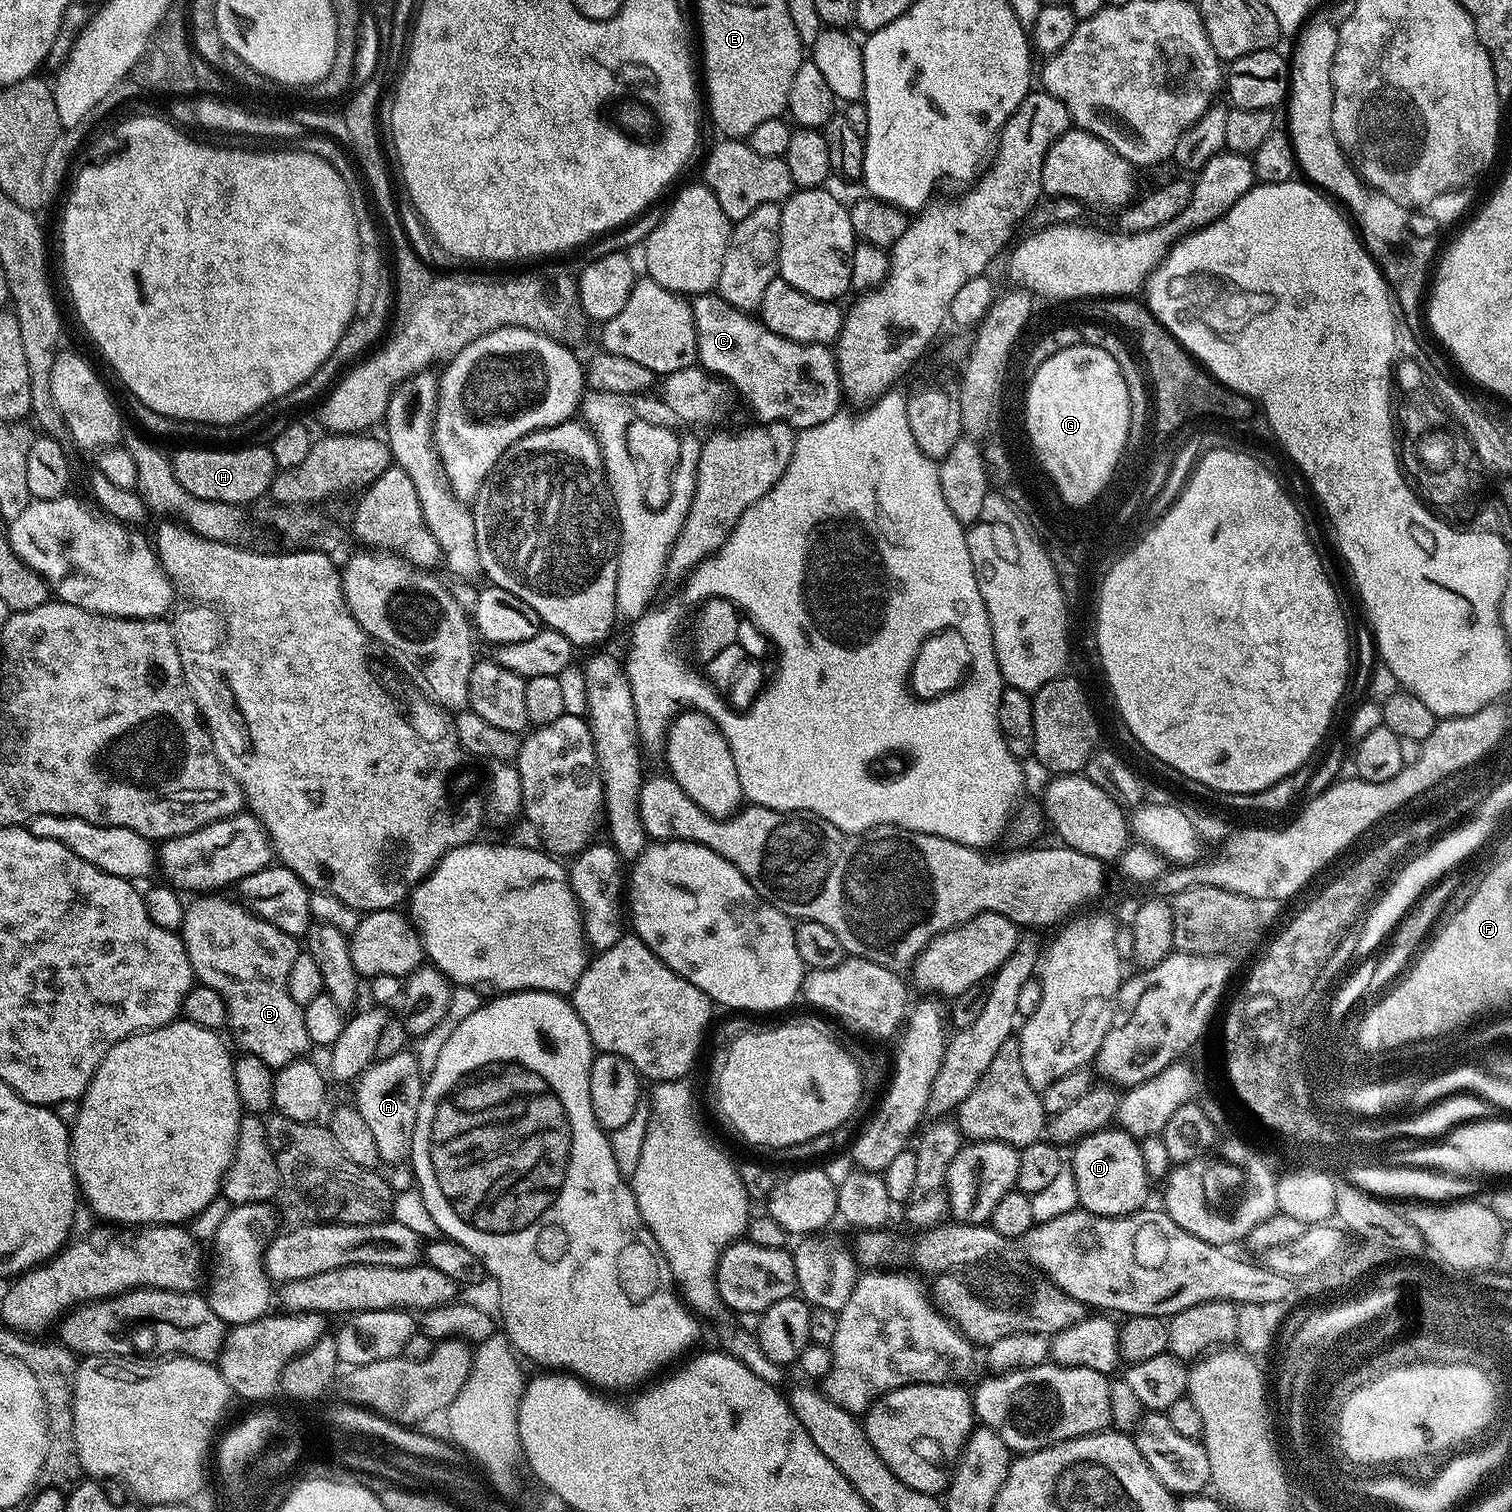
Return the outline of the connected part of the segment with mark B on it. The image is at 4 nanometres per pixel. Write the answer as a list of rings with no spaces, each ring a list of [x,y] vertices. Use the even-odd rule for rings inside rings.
[[[213,896],[196,898],[184,910],[184,925],[178,935],[188,951],[192,975],[222,994],[228,1011],[227,1027],[237,1028],[241,1049],[279,1070],[310,1048],[304,1009],[290,998],[288,989],[290,966],[298,951],[297,937],[253,916],[241,903]]]

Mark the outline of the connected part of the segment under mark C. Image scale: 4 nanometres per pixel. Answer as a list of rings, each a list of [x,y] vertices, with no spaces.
[[[718,294],[693,296],[690,305],[699,367],[727,382],[730,388],[732,383],[733,390],[748,403],[748,408],[757,416],[757,421],[779,422],[790,425],[793,430],[803,430],[818,426],[841,411],[840,369],[836,367],[831,347],[823,344],[799,344],[790,338],[782,338],[782,334],[774,334],[774,330],[767,328],[755,315],[730,306]]]

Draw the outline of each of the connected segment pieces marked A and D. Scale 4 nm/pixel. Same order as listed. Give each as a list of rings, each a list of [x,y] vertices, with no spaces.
[[[405,1050],[390,1054],[385,1060],[377,1059],[355,1081],[354,1106],[362,1114],[366,1126],[370,1126],[370,1134],[374,1134],[378,1154],[385,1165],[395,1166],[409,1159],[425,1079],[420,1073],[420,1060],[415,1051]]]
[[[1109,1126],[1103,1132],[1083,1136],[1071,1152],[1070,1171],[1076,1183],[1076,1199],[1083,1211],[1094,1216],[1128,1216],[1147,1205],[1144,1203],[1148,1200],[1150,1177],[1146,1166],[1142,1166],[1142,1150],[1137,1137],[1119,1127]]]

